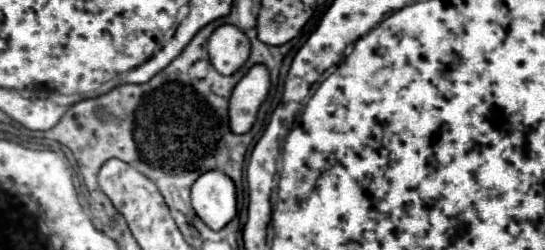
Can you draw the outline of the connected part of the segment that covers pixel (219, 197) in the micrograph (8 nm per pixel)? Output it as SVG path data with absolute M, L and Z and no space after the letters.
M214 169L192 185L192 207L214 231L222 229L236 215L236 189L230 177Z

